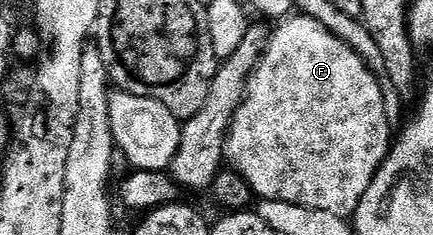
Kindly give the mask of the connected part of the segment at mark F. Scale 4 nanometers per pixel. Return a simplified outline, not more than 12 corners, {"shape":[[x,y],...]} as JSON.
{"shape":[[274,29],[225,139],[261,200],[348,219],[389,154],[377,77]]}

